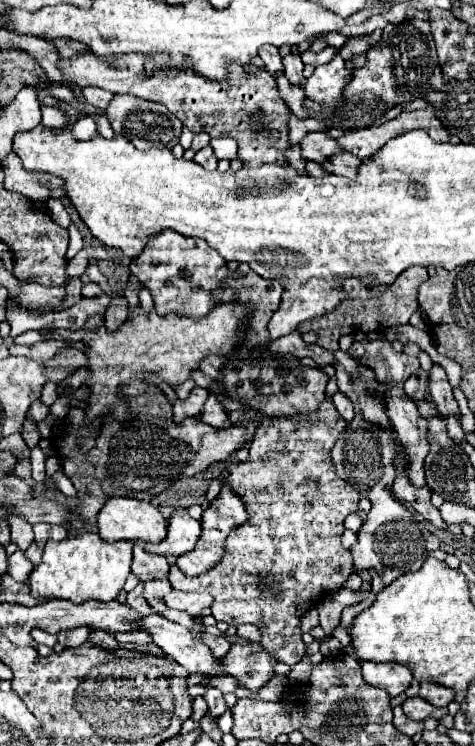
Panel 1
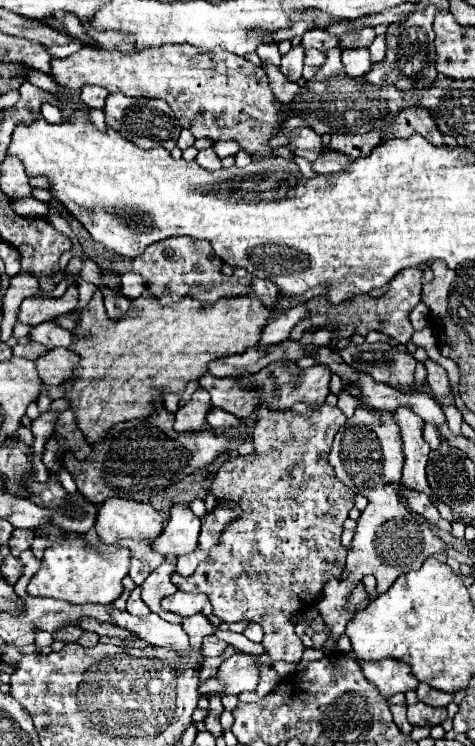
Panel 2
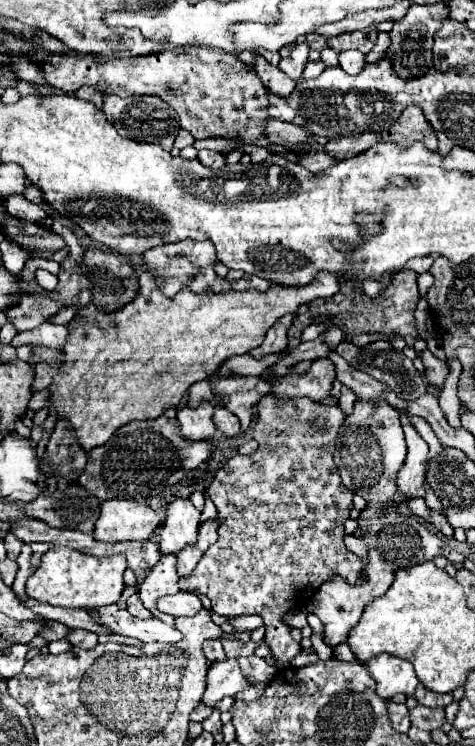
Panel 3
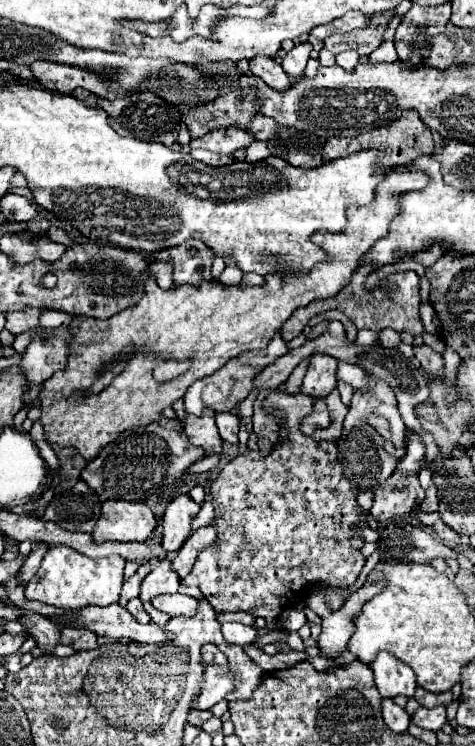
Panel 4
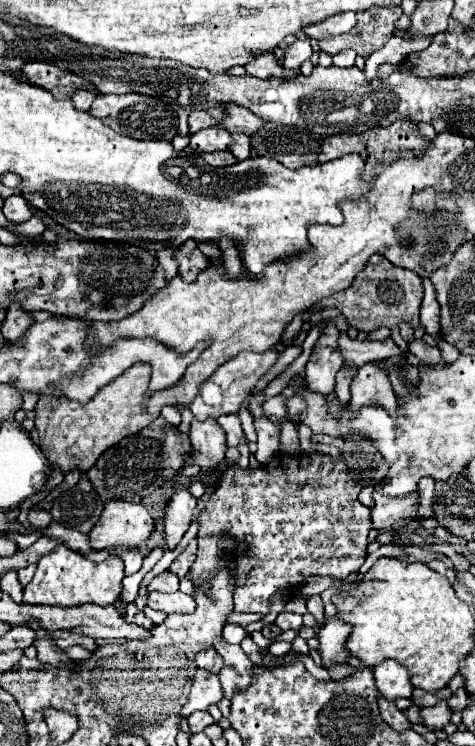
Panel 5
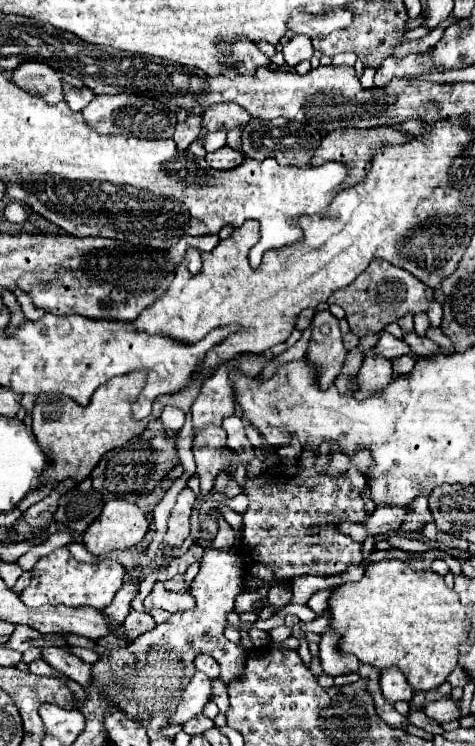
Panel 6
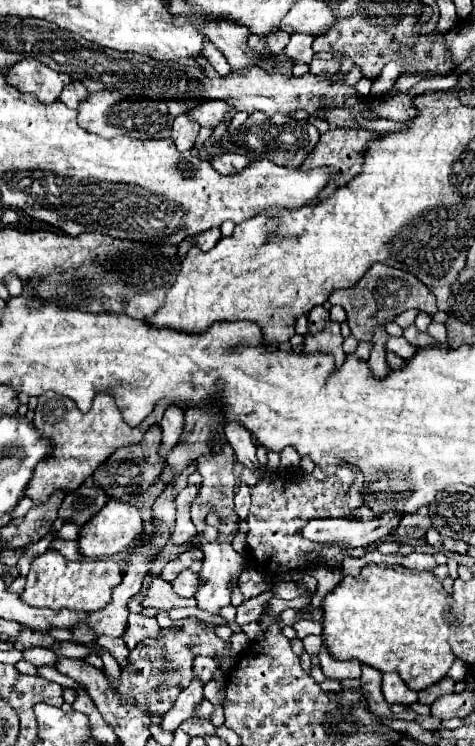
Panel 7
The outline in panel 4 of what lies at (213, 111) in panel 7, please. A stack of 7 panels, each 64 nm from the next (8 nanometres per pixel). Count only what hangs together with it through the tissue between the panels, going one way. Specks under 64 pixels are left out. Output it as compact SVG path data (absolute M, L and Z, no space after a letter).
M258 114L258 116L252 116L252 120L250 120L250 126L248 128L244 128L246 132L250 132L256 140L262 140L262 142L266 142L266 140L270 140L274 134L276 134L276 120L272 120L272 118L266 118L266 116L262 116L262 114Z

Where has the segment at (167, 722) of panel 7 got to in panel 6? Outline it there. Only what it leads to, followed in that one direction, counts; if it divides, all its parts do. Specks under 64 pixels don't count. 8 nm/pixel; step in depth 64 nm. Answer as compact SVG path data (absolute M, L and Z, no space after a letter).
M196 672L188 684L188 688L184 690L184 696L176 708L176 712L172 714L170 726L172 724L184 724L190 718L198 716L204 708L204 704L212 698L212 680L206 678L202 672Z

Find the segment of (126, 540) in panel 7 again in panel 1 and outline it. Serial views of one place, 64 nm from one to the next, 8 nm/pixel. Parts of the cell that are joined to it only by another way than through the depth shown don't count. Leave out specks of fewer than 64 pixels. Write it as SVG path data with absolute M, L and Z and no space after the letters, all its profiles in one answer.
M108 498L96 516L98 534L106 542L142 540L160 542L166 536L166 520L150 502L134 498Z

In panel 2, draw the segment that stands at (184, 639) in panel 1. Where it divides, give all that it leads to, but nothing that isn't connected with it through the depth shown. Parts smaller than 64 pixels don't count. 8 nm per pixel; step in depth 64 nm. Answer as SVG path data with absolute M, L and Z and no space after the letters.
M116 610L116 612L112 612L112 622L114 622L114 626L120 626L120 628L132 632L134 636L146 640L152 646L172 648L182 658L190 654L188 636L182 630L182 626L170 624L170 622L162 620L158 614L148 614L144 618L138 618L138 616L132 616L128 612Z

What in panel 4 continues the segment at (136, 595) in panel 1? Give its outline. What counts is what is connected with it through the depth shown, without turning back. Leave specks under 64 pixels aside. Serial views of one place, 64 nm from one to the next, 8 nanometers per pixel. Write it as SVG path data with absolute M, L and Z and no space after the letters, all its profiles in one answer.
M132 598L132 600L128 602L126 610L128 610L128 612L130 612L138 622L142 622L142 624L148 624L148 622L150 622L150 616L148 616L148 614L146 614L146 610L142 608L140 598Z

